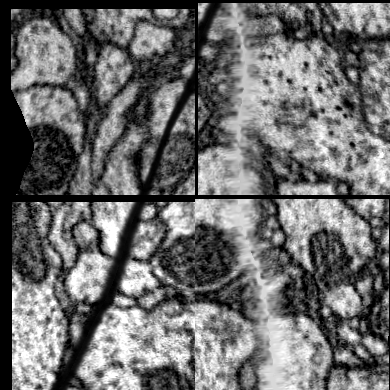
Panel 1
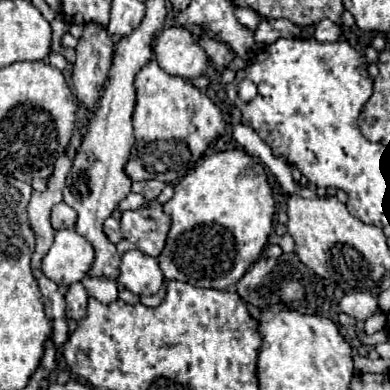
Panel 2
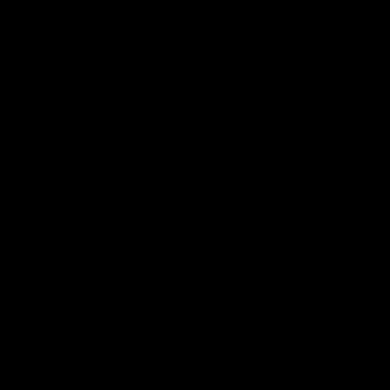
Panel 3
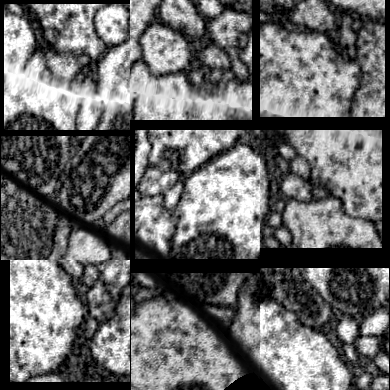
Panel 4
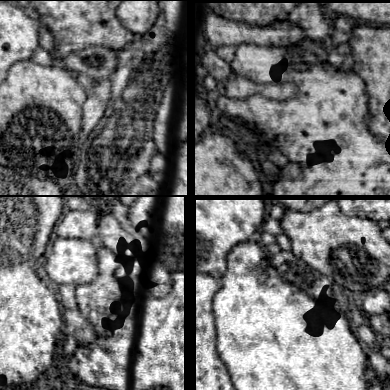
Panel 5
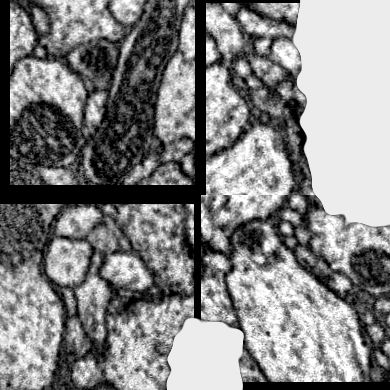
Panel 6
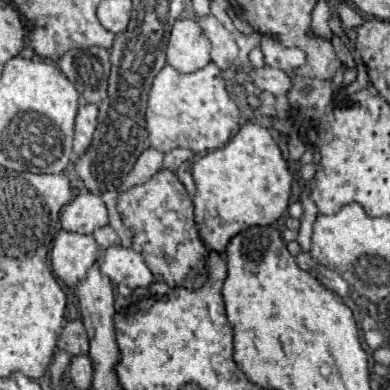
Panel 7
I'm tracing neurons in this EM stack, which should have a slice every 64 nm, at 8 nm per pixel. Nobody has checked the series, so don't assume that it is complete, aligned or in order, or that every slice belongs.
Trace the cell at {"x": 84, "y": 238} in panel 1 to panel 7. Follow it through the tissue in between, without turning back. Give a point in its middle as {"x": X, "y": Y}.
{"x": 86, "y": 213}

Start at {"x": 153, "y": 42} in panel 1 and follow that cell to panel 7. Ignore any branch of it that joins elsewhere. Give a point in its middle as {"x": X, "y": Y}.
{"x": 113, "y": 14}

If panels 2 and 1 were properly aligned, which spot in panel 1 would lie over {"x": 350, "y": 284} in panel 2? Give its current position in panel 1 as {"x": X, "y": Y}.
{"x": 334, "y": 277}

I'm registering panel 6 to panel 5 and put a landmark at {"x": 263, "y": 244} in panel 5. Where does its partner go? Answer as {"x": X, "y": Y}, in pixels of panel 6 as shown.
{"x": 276, "y": 234}

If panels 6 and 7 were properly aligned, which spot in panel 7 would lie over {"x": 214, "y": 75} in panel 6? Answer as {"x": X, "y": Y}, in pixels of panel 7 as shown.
{"x": 205, "y": 79}

